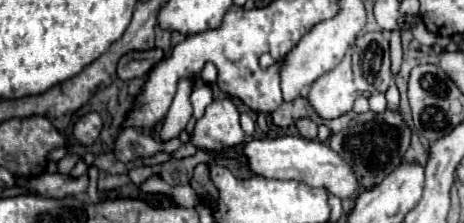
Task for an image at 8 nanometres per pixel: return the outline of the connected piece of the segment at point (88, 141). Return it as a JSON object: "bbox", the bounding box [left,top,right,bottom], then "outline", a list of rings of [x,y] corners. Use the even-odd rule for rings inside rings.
{"bbox":[74,111,102,145],"outline":[[[90,111],[86,113],[76,125],[74,125],[74,137],[82,143],[82,145],[92,145],[102,129],[102,119],[98,113]]]}

